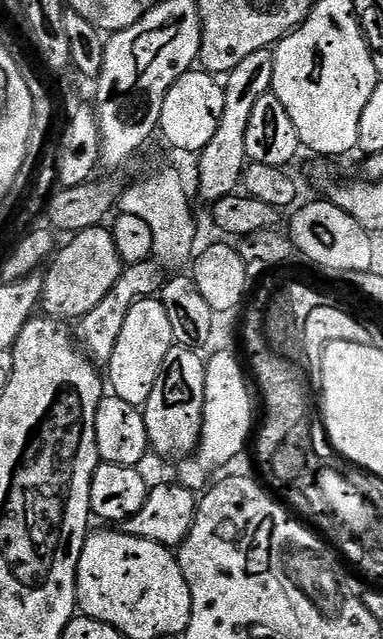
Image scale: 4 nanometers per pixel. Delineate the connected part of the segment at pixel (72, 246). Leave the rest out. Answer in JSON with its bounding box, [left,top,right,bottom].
[40,227,124,323]

